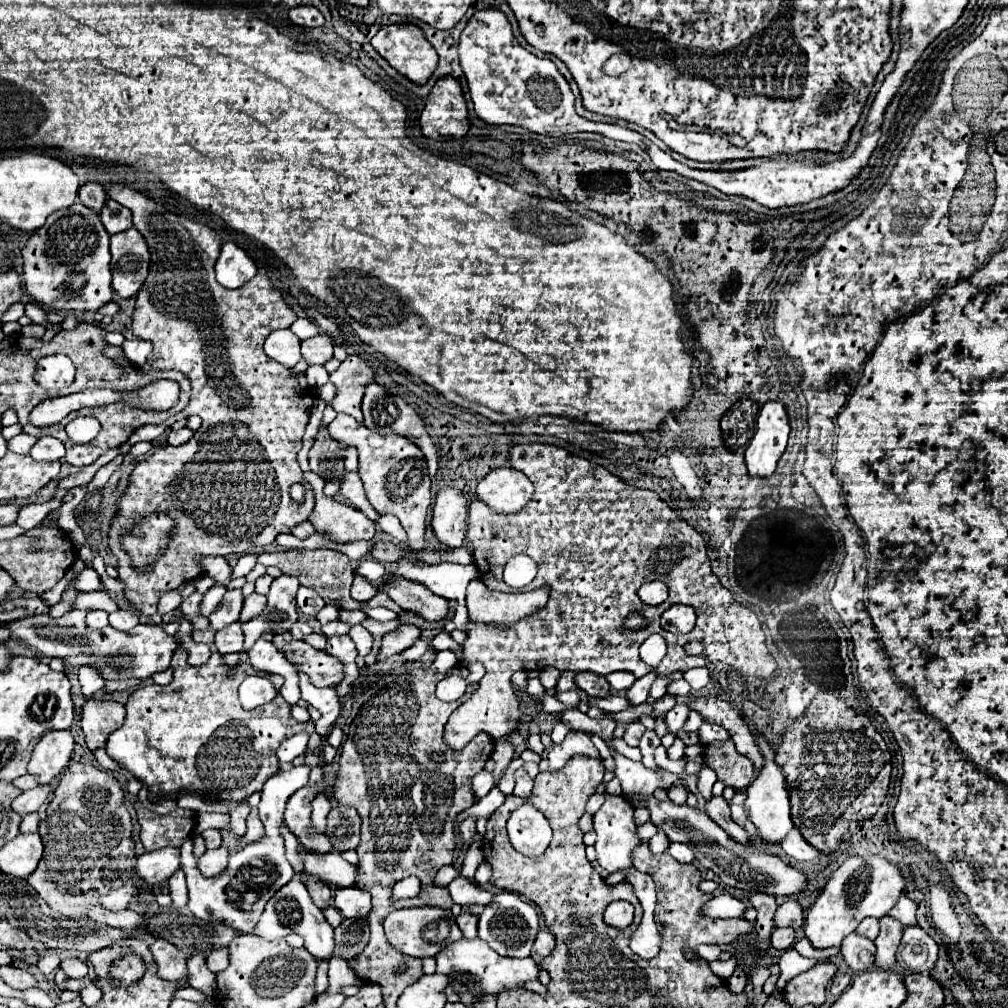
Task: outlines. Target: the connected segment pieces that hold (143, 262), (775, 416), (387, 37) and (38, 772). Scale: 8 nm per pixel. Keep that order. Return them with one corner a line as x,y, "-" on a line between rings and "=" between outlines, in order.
135,228
113,234
111,256
113,290
123,298
135,296
149,272
149,250
143,236
=
781,402
763,404
757,416
757,430
745,450
745,466
751,478
771,476
785,452
789,420
=
391,24
391,26
383,26
371,40
371,46
401,74
405,74
409,80
413,80
415,84
425,84
429,80
429,76
435,72
437,68
437,52
431,46
431,42
425,38
423,30
417,28
415,24
=
69,730
47,732
33,748
29,774
39,778
39,784
49,784
69,762
73,752
73,736

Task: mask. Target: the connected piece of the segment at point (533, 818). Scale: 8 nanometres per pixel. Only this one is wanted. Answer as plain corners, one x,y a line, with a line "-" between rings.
519,806
507,820
507,834
513,848
523,856
541,856
551,842
547,818
533,806

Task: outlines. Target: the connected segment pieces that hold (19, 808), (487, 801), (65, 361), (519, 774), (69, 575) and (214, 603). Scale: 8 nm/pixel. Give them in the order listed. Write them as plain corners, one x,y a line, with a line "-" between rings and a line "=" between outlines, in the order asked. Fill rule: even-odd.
37,786
33,790
27,790
23,792
21,796
17,796
11,804
11,808
19,814
19,816
25,816
25,814
31,814
31,812
37,812
39,806
45,802
49,794
49,786
=
495,786
483,800
477,800
469,810
461,812
456,817
454,822
455,829
457,830
459,822
469,818
469,816
473,816
473,818
481,818
481,816
483,816
483,818
489,818
489,816
491,816
491,814
505,802
505,798
507,798
507,796
=
53,354
39,360
35,380
47,390
61,390
73,382
73,376
75,376
73,362
63,354
=
519,768
515,772
515,790
513,790
513,794
517,794
517,796
529,796
531,790
533,790
533,780
527,776
527,772
523,768
=
69,568
65,573
65,576
49,591
45,592
41,595
41,598
47,602
50,606
54,606
59,602
61,599
61,595
63,590
65,589
66,585
72,580
73,578
73,570
=
215,584
209,592
205,592
203,602
199,606
199,614
205,616
205,618
209,618
209,614
213,614
217,610
223,594
225,594
225,586
219,586
219,584

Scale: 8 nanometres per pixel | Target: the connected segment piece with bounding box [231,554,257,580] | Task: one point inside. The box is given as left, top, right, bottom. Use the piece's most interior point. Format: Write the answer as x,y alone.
243,567

